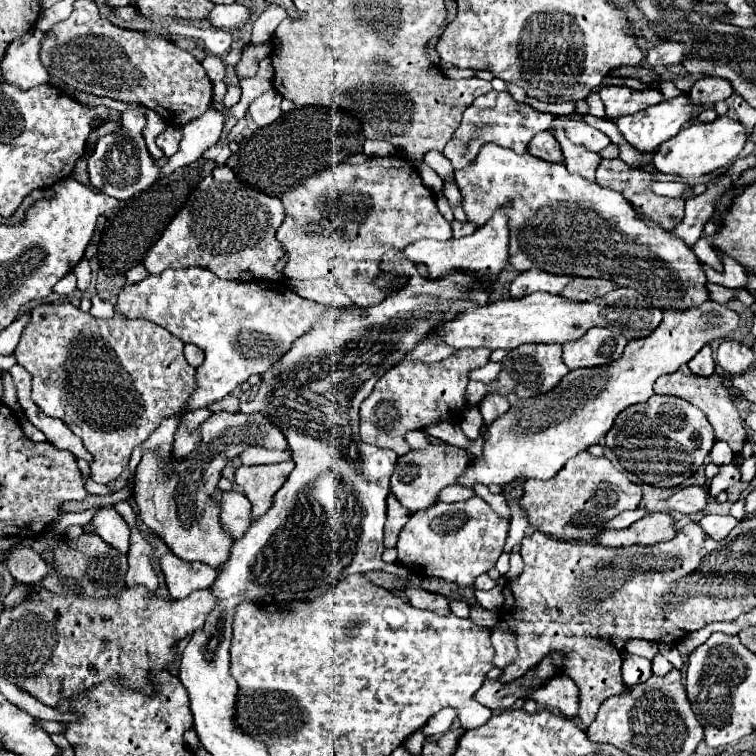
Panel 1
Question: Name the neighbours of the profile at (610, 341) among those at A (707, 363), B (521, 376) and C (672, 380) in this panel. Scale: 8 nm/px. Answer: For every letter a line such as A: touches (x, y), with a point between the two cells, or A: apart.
A: apart
B: touches (563, 359)
C: apart

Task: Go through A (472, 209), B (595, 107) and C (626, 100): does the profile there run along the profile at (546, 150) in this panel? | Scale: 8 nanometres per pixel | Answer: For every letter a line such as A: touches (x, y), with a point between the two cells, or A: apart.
A: touches (542, 158)
B: apart
C: apart

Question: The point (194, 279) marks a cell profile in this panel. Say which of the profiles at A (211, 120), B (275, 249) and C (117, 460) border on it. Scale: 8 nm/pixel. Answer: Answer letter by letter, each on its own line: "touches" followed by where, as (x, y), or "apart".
A: apart
B: touches (194, 266)
C: touches (177, 411)

